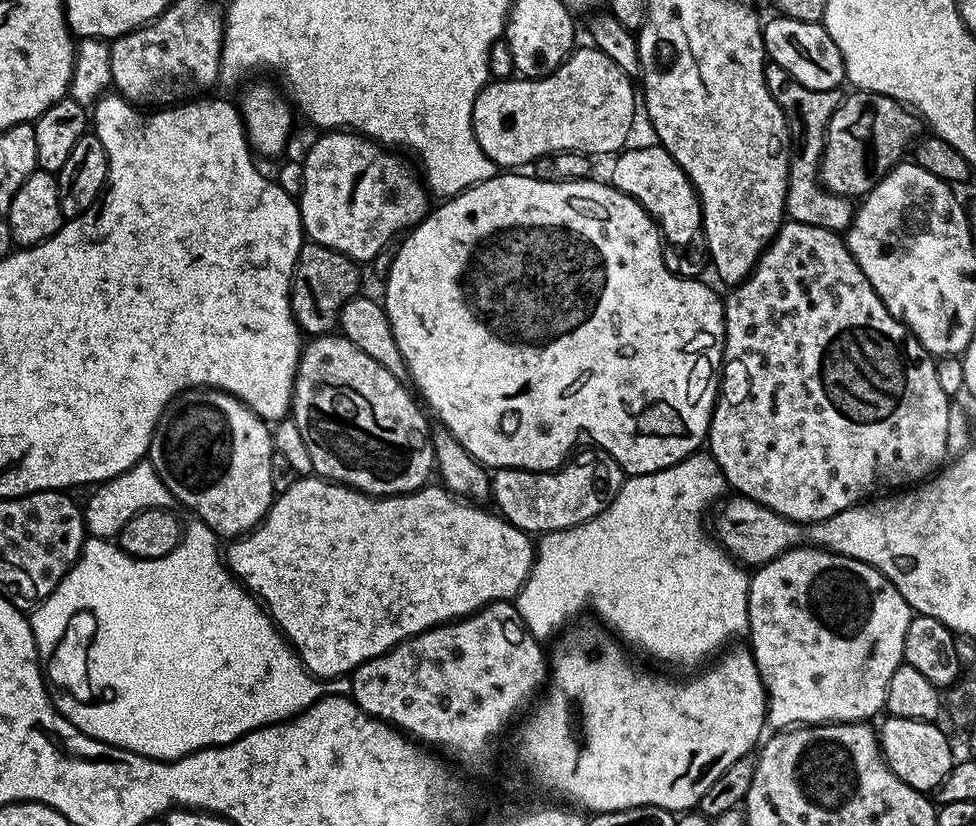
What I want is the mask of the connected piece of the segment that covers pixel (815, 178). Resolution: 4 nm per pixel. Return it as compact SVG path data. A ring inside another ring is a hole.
M768 62L764 66L764 81L782 114L786 118L790 147L788 150L788 185L784 211L787 219L794 224L822 226L831 232L847 233L852 224L854 204L847 196L829 192L820 183L820 159L824 153L824 133L828 123L838 110L842 96L835 88L810 90L802 86L782 66Z

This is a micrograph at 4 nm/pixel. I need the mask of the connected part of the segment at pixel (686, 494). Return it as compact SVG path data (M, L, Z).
M693 454L657 472L647 472L641 476L628 476L625 479L624 485L618 490L616 497L610 502L610 506L606 506L606 510L602 510L584 524L579 524L566 530L558 530L557 532L546 532L539 537L540 544L538 540L534 548L534 559L530 574L526 578L526 582L520 587L520 593L514 598L518 614L522 614L526 626L535 634L537 640L544 642L547 641L547 636L553 635L552 637L555 637L565 625L572 622L567 622L567 620L574 619L579 612L584 612L587 608L593 608L605 620L603 623L625 645L633 644L634 647L641 648L644 652L649 652L654 659L661 660L664 664L677 664L680 668L692 668L695 664L701 663L700 665L703 665L705 663L703 660L707 656L713 655L712 657L715 657L721 649L735 641L732 640L735 636L741 635L743 637L747 633L749 573L737 561L733 560L709 533L709 537L704 533L704 511L712 503L715 505L725 495L725 493L723 494L723 492L726 492L724 475L720 472L720 467L717 466L716 460L712 455L700 455Z

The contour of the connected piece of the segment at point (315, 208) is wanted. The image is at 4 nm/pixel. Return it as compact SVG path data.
M328 130L320 134L309 146L308 157L302 160L304 185L298 203L305 237L311 243L346 254L351 260L365 262L374 259L392 239L395 241L405 230L419 224L430 211L430 193L423 179L408 176L408 164L400 156L403 155L351 130Z

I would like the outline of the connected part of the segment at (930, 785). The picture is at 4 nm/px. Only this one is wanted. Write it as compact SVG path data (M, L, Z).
M888 716L884 725L879 725L878 739L884 760L902 782L906 782L914 790L925 794L940 787L940 784L950 774L954 763L952 744L948 736L936 722L927 720L911 720Z

